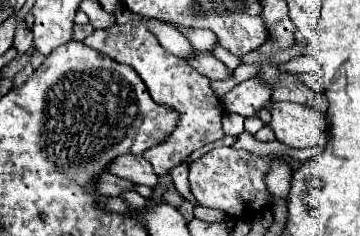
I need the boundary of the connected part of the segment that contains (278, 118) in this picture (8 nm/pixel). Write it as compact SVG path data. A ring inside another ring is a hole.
M274 102L270 110L270 128L278 142L290 148L326 146L328 124L310 106L294 102Z

